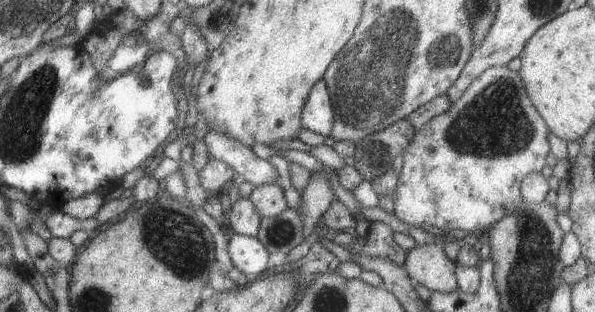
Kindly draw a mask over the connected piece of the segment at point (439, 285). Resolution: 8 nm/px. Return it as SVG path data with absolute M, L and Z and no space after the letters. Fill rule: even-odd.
M438 237L434 242L429 242L421 245L416 243L413 249L406 251L407 257L403 267L414 283L425 285L427 289L439 291L443 293L451 293L457 291L459 287L457 275L455 275L455 264L445 253L444 243L438 241Z

